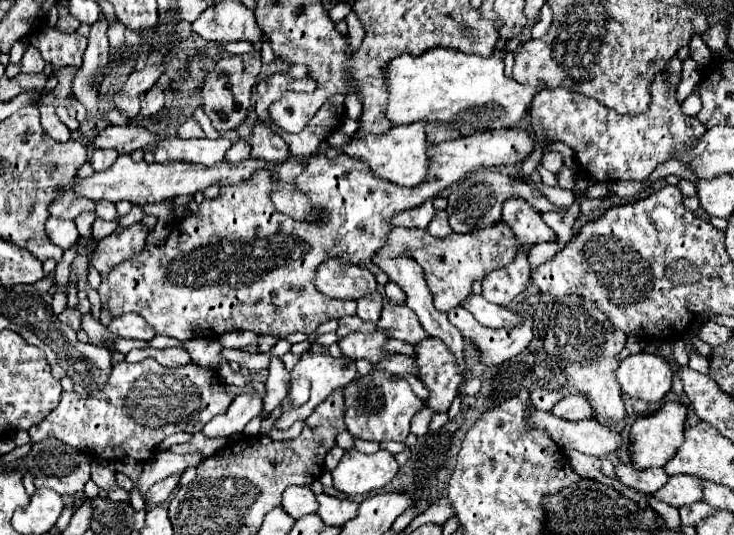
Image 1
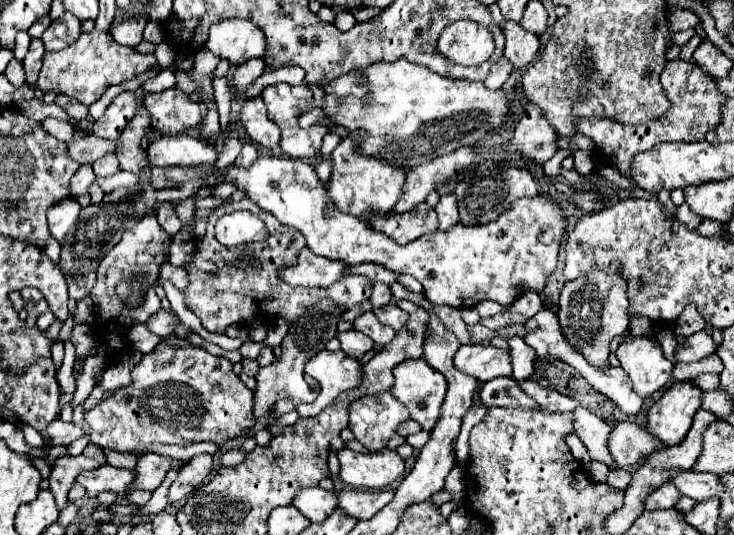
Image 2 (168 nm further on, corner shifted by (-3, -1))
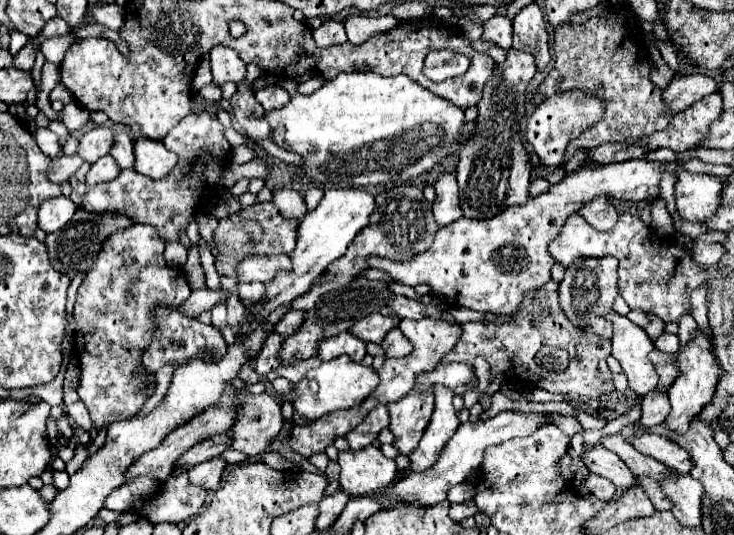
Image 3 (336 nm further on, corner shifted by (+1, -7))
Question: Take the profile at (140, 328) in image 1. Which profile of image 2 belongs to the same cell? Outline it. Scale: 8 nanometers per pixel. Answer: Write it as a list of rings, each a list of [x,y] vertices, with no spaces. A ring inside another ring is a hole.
[[[158,310],[156,314],[152,314],[148,320],[146,320],[146,328],[158,336],[168,336],[172,334],[174,326],[178,324],[178,318],[166,310]]]

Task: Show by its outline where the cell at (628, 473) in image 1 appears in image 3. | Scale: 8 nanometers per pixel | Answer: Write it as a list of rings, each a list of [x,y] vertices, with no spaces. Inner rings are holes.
[[[590,472],[590,474],[586,476],[584,484],[586,484],[586,488],[590,490],[590,494],[592,494],[592,496],[596,496],[596,498],[600,498],[600,500],[610,502],[610,500],[614,498],[616,486],[614,486],[614,484],[610,484],[610,480],[606,480],[606,478],[598,476],[598,474],[592,474],[592,472]]]

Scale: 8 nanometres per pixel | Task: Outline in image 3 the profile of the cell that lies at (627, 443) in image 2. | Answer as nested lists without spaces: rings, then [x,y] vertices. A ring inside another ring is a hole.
[[[644,434],[632,440],[634,448],[640,450],[646,456],[652,456],[654,460],[660,460],[662,464],[674,468],[680,474],[690,472],[690,454],[678,446],[676,442],[656,436],[656,434]]]

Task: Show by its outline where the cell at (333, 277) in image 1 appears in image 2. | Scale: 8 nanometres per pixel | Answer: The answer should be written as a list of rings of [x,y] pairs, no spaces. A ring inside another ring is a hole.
[[[308,248],[298,256],[298,264],[282,270],[280,278],[290,286],[308,286],[308,288],[326,288],[338,282],[346,274],[348,264],[316,256]]]

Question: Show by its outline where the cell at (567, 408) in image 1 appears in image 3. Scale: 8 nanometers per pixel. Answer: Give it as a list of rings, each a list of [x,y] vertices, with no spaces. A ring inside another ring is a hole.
[[[600,444],[584,454],[584,464],[590,472],[608,478],[618,488],[632,488],[634,484],[638,484],[630,468],[626,468],[626,464],[622,464],[622,460],[614,452],[608,452]]]

